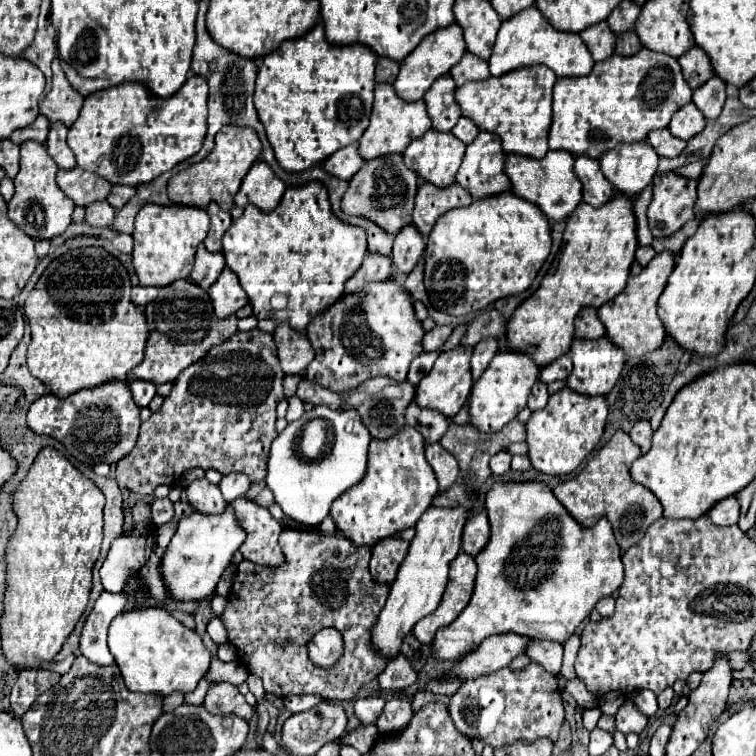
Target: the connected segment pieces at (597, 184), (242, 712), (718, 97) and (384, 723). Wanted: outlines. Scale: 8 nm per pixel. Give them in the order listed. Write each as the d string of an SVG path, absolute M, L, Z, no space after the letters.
M579 156L575 158L575 174L583 182L583 200L595 208L607 204L615 196L615 188L599 168L599 160Z
M229 682L221 684L211 684L207 696L205 696L205 710L211 714L235 714L243 720L251 720L253 708L245 702L245 696L237 692L237 686Z
M713 76L709 82L705 82L693 92L693 104L703 112L707 120L715 120L721 114L723 102L725 102L725 82L717 76Z
M394 698L387 701L375 724L377 724L379 732L391 734L395 730L401 730L401 726L407 726L411 716L413 716L412 702Z

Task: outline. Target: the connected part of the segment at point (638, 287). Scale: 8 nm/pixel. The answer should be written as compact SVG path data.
M671 252L657 254L641 270L641 274L629 278L629 282L627 282L627 286L625 286L625 290L621 294L617 294L611 302L603 304L597 310L597 316L605 326L605 336L615 346L619 346L625 352L625 356L641 358L647 352L653 352L663 344L665 328L663 328L663 324L661 324L661 320L657 316L657 298L661 296L661 292L663 292L663 288L667 284L667 278L673 272L673 266L675 266L675 258L673 258Z

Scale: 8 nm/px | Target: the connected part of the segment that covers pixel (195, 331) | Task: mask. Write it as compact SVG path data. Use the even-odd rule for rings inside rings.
M177 280L171 286L159 290L155 302L147 304L145 318L149 324L149 340L145 346L145 358L135 366L133 376L137 380L147 380L153 384L175 382L179 374L203 358L211 346L219 346L227 342L237 332L237 316L217 318L213 314L209 294L189 280Z

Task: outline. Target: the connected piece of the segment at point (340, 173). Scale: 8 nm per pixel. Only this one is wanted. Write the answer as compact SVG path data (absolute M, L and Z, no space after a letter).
M357 142L337 150L335 154L331 154L323 162L323 168L331 176L337 176L337 178L343 178L343 180L349 180L351 176L355 176L361 170L361 166L363 166L363 158L357 152Z

